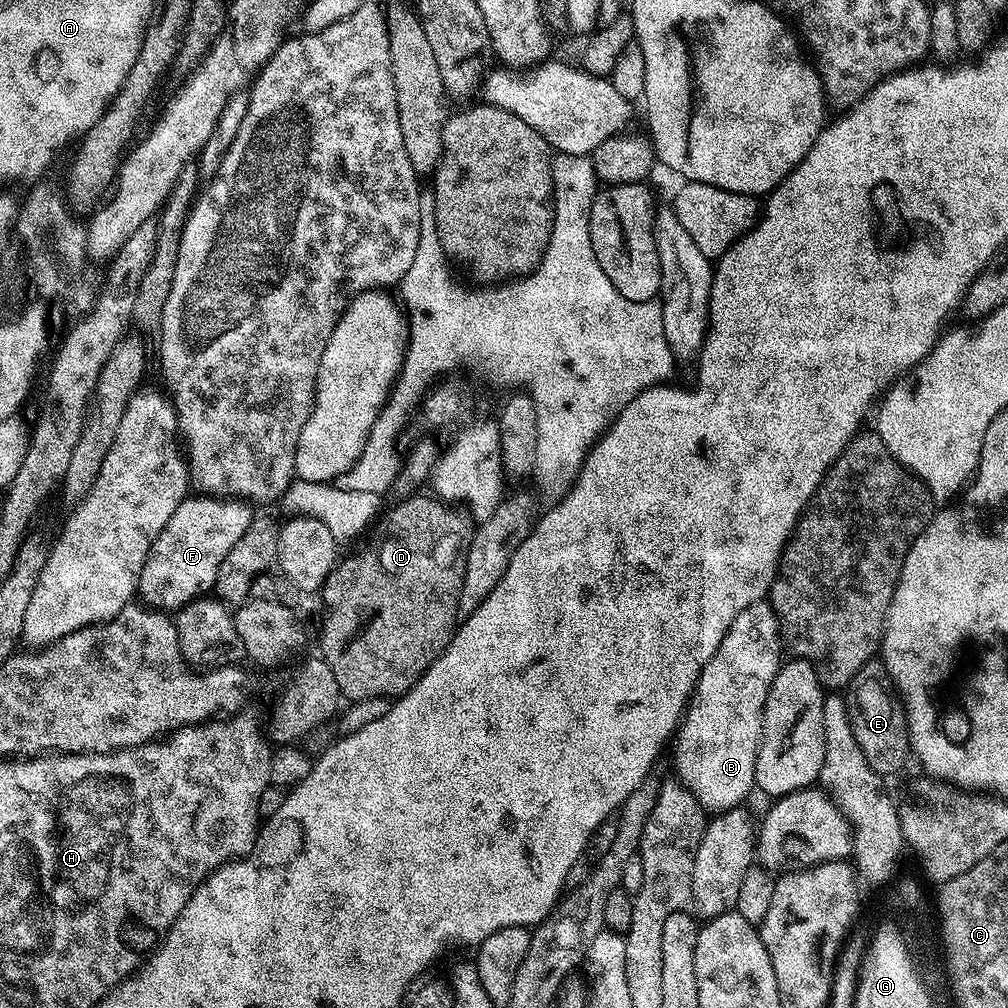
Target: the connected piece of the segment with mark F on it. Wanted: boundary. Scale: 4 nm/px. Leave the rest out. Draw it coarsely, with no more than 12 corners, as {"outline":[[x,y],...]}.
{"outline":[[203,494],[170,514],[139,599],[179,610],[211,593],[247,503]]}

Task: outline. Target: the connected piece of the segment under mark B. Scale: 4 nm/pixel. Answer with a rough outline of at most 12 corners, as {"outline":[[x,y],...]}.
{"outline":[[767,599],[734,618],[678,725],[675,779],[719,814],[756,788],[780,673]]}

